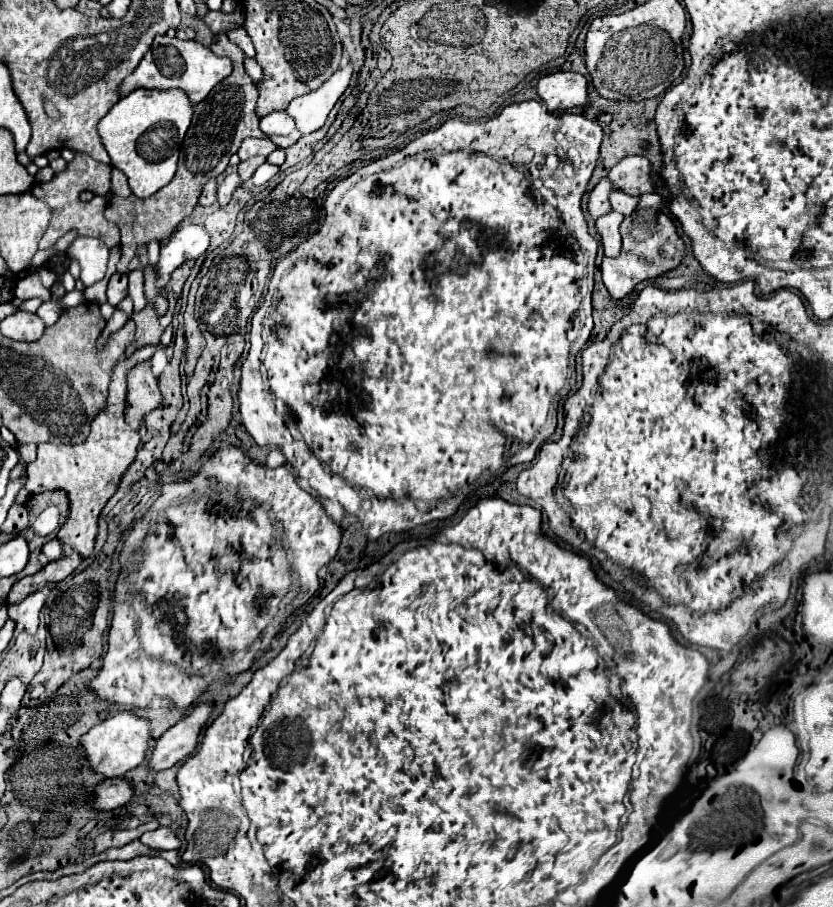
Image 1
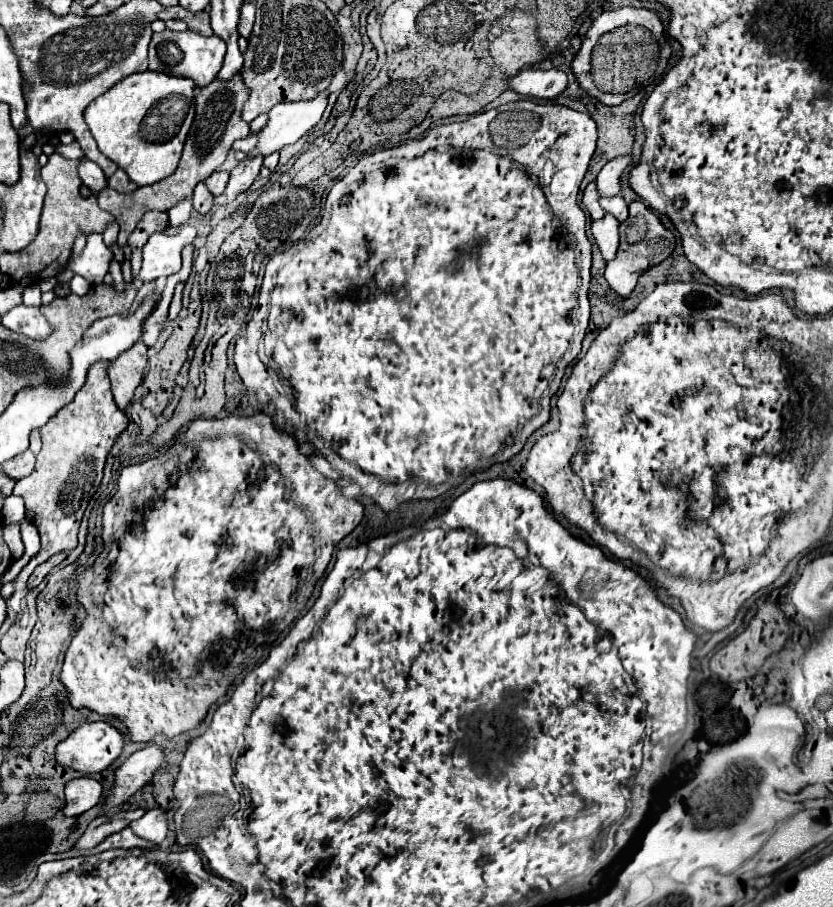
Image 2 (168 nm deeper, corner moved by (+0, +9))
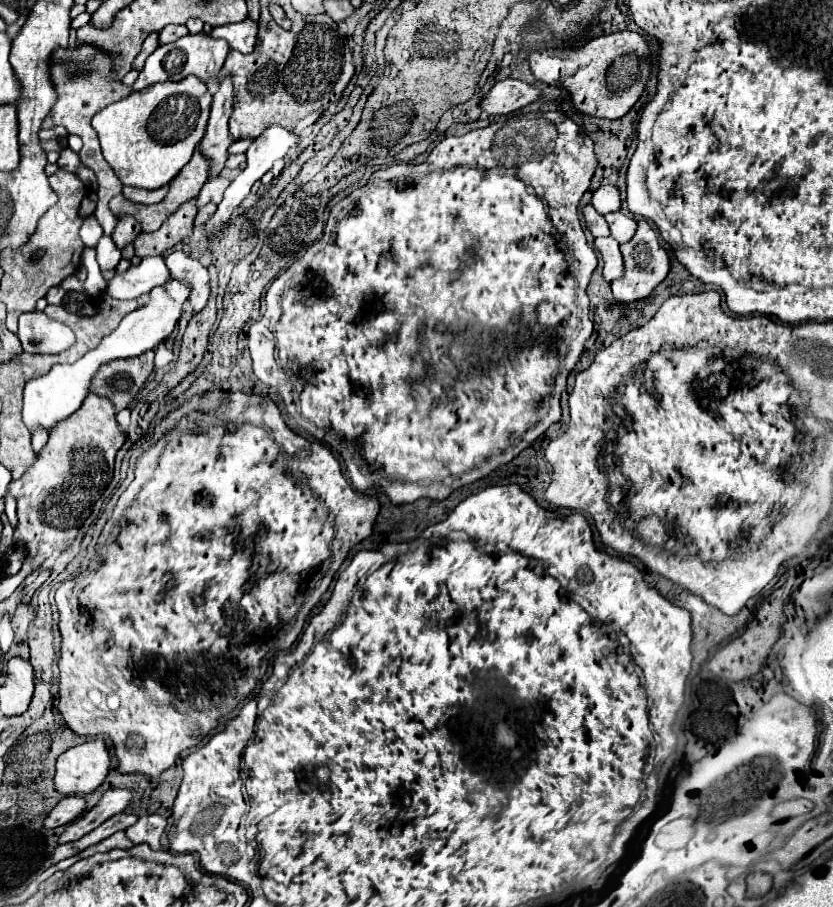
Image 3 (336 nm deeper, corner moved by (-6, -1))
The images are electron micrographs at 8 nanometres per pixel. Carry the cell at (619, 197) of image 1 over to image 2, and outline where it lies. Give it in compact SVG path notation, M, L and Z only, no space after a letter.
M616 195L616 197L602 197L600 205L602 205L602 209L606 213L614 215L620 223L628 219L628 203L620 195Z

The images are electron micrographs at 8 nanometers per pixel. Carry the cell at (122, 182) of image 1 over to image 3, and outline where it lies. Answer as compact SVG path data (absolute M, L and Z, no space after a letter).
M168 185L166 187L160 187L156 191L136 189L136 187L124 187L122 189L122 195L124 197L128 197L134 203L144 203L144 205L148 205L148 203L160 203L166 197L166 193L168 193Z

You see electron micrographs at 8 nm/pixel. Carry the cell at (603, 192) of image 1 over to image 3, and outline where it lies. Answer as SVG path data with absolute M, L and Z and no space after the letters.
M586 205L584 209L582 209L582 213L584 213L584 219L586 219L586 225L588 225L588 229L590 229L590 233L594 235L594 237L604 237L604 235L610 235L610 231L608 231L608 223L606 223L606 219L592 207L592 205Z

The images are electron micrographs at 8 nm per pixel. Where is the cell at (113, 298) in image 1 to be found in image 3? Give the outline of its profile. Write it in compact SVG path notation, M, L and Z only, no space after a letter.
M122 217L118 221L118 225L116 225L116 231L112 233L112 239L114 239L118 249L124 249L126 245L134 243L134 239L140 235L140 231L142 231L142 227L140 227L140 223L136 219Z

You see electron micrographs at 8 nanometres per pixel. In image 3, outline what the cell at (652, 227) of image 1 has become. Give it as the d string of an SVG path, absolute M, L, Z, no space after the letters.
M646 219L638 221L638 229L636 229L634 237L630 241L622 243L620 251L624 257L624 275L620 279L612 281L612 293L622 303L630 303L630 301L648 297L652 293L652 289L656 285L660 285L666 279L666 275L670 273L670 253L664 247L660 247L658 235L654 233L654 229L648 225Z

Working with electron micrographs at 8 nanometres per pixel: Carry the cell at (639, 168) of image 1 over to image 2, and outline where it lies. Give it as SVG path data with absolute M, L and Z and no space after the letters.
M616 157L608 161L596 177L596 187L600 197L614 197L620 193L620 177L622 171L630 167L630 157Z

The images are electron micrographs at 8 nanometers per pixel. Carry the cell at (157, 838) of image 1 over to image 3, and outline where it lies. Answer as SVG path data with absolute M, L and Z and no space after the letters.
M162 815L140 817L136 825L126 829L126 835L134 843L148 843L152 849L160 849L160 839L166 831L168 821Z

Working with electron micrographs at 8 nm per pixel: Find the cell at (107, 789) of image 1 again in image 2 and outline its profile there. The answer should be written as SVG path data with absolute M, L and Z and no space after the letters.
M80 777L66 783L66 805L62 809L64 815L76 817L84 811L96 807L102 797L102 785L92 777Z

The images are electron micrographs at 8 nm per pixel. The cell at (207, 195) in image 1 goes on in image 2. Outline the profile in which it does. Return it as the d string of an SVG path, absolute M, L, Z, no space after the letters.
M200 182L194 189L193 208L199 213L208 214L214 204L214 196L208 191L204 183Z

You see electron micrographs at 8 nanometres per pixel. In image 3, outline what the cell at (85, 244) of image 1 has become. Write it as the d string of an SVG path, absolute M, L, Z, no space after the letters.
M106 235L100 237L98 245L96 245L96 259L98 259L98 265L102 271L108 271L108 269L114 269L120 261L120 249L114 245L114 241Z

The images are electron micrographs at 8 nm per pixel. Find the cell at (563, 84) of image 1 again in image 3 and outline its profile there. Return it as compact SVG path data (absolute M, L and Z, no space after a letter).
M510 77L510 79L498 81L492 87L492 91L482 101L482 109L488 115L508 115L538 101L540 97L542 97L542 91L538 87Z

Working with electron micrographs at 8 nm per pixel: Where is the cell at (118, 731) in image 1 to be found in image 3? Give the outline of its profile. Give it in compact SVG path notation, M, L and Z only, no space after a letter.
M100 737L66 749L56 761L56 789L64 795L92 793L106 779L110 763L108 747Z

